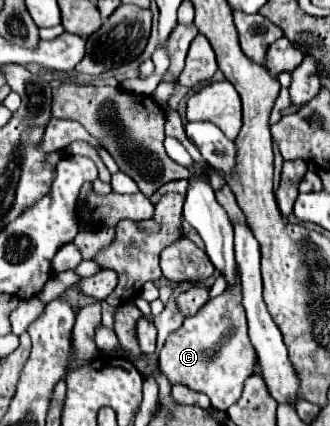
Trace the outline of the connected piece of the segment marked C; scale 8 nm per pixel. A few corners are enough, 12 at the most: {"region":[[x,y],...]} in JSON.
{"region":[[241,282],[167,338],[171,384],[217,410],[241,398],[255,358]]}

